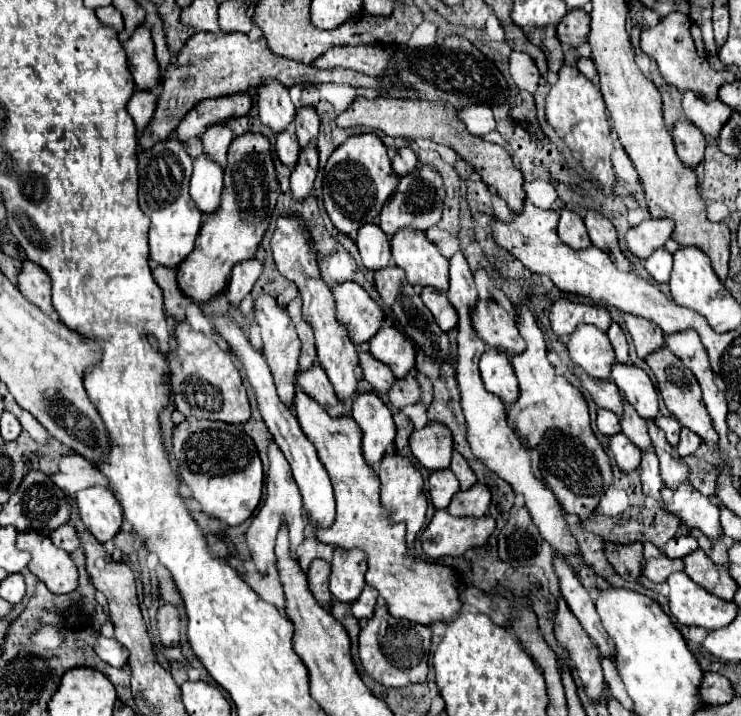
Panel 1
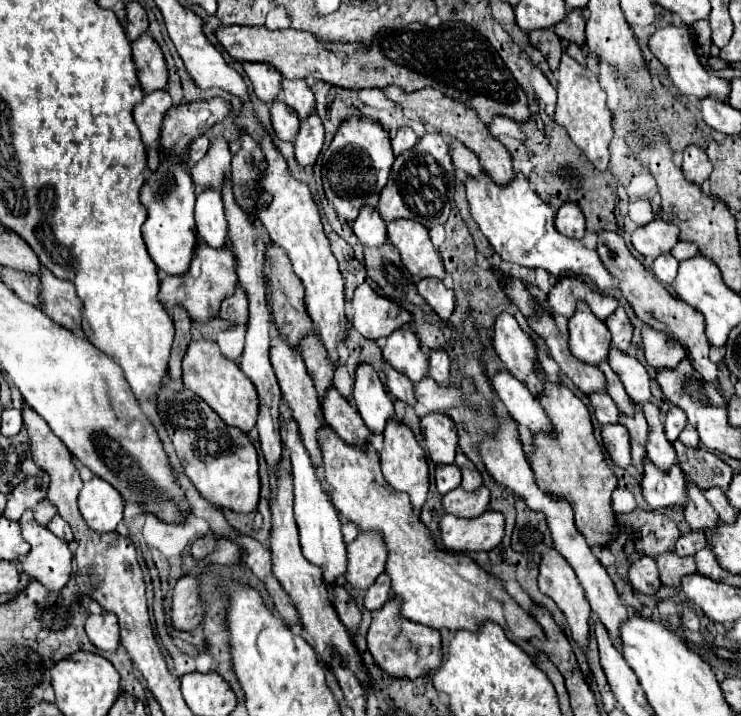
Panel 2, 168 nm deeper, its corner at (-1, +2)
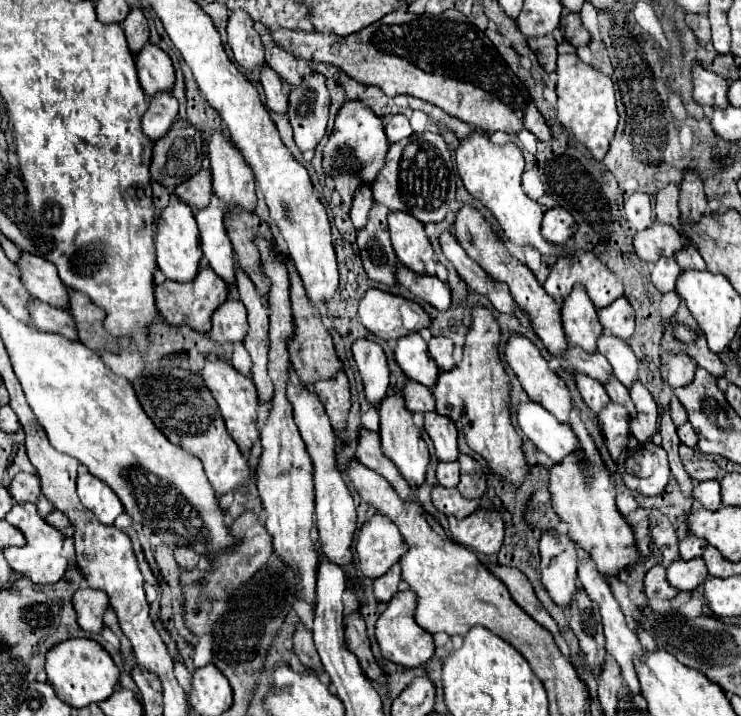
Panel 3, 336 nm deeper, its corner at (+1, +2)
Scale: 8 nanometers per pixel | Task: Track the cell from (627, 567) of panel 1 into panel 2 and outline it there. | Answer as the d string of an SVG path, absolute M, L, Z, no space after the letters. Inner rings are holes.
M640 556L630 562L628 580L636 592L648 594L648 596L654 596L662 584L656 572L656 562L650 556Z

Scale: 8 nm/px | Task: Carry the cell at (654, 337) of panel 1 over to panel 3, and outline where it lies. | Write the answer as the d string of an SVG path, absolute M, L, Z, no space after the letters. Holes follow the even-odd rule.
M662 352L660 364L662 364L662 370L666 374L666 384L672 386L672 388L688 386L694 380L696 364L686 354L666 354L666 352Z

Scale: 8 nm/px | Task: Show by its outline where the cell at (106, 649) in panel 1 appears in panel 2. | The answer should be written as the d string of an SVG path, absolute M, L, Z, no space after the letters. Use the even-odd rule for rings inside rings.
M108 612L90 614L90 618L86 620L86 634L98 650L116 652L120 646L120 628L116 616Z

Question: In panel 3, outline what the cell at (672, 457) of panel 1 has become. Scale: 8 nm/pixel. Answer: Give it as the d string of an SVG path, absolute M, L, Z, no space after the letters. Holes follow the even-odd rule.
M636 380L630 386L630 396L636 406L636 416L630 418L630 434L636 436L638 442L646 442L652 438L652 434L658 430L658 406L648 392L648 388Z

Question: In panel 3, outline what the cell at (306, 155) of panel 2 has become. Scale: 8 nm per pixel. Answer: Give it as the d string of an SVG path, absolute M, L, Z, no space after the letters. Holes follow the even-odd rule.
M320 72L302 76L302 84L292 86L288 100L288 116L294 130L296 146L306 152L314 150L326 134L330 108L330 92Z

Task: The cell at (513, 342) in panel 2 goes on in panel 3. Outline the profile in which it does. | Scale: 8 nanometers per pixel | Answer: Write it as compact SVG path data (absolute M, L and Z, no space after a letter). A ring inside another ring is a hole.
M512 336L510 342L508 342L508 346L506 346L506 360L508 360L510 368L514 370L514 374L518 376L518 380L520 380L522 388L526 390L528 398L534 400L534 402L538 402L550 414L554 414L558 422L568 424L568 416L570 416L570 410L572 410L570 390L568 390L566 382L560 380L558 374L548 368L548 362L542 358L540 350L530 340L526 340L522 336Z

